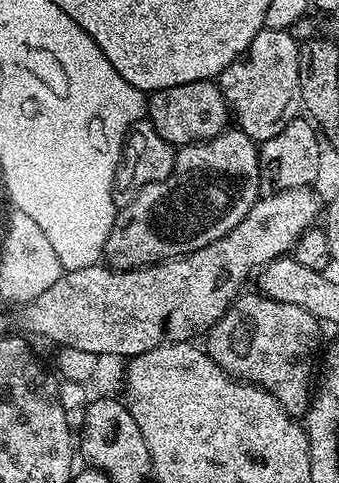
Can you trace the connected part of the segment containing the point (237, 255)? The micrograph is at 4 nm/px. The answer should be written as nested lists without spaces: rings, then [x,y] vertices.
[[[286,189],[262,195],[244,221],[227,235],[179,259],[152,267],[115,271],[109,265],[67,271],[40,297],[25,304],[22,327],[62,347],[82,349],[101,357],[148,353],[166,343],[189,343],[205,336],[238,298],[246,278],[274,259],[293,252],[296,241],[320,219],[320,199],[314,189]]]

